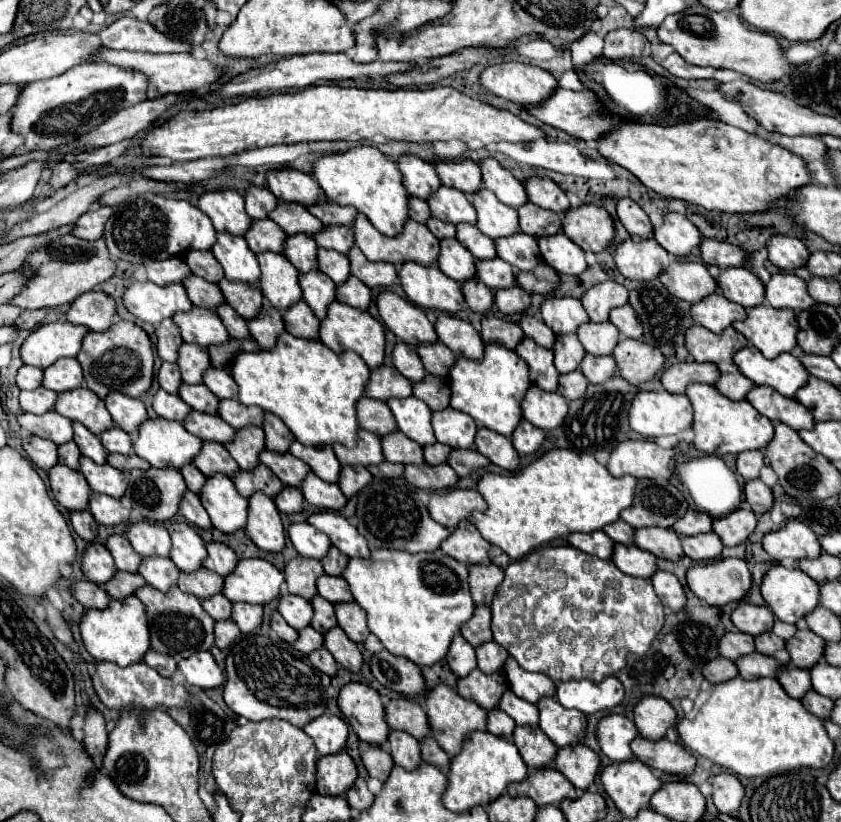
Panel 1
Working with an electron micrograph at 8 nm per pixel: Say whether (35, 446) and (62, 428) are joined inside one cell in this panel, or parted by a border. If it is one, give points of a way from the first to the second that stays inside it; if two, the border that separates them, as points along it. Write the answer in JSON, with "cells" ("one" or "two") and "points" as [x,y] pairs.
{"cells":"two","points":[[23,433],[28,433],[31,435],[36,435],[37,437],[42,437],[43,439],[51,440],[58,446]]}

